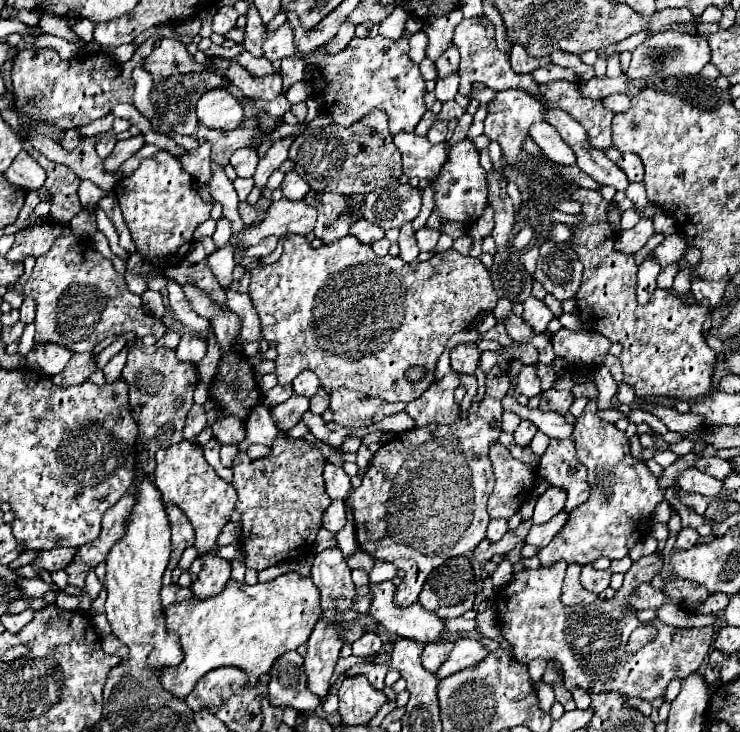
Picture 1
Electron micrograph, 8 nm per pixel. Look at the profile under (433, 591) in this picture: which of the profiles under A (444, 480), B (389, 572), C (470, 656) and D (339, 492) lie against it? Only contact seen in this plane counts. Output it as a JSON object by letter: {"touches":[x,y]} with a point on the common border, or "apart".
{"A":{"touches":[435,567]},"B":"apart","C":"apart","D":"apart"}

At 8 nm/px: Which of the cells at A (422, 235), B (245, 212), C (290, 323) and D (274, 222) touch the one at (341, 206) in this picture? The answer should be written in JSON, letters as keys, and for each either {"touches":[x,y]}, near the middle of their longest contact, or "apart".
{"A":"apart","B":"apart","C":{"touches":[336,238]},"D":{"touches":[316,219]}}

